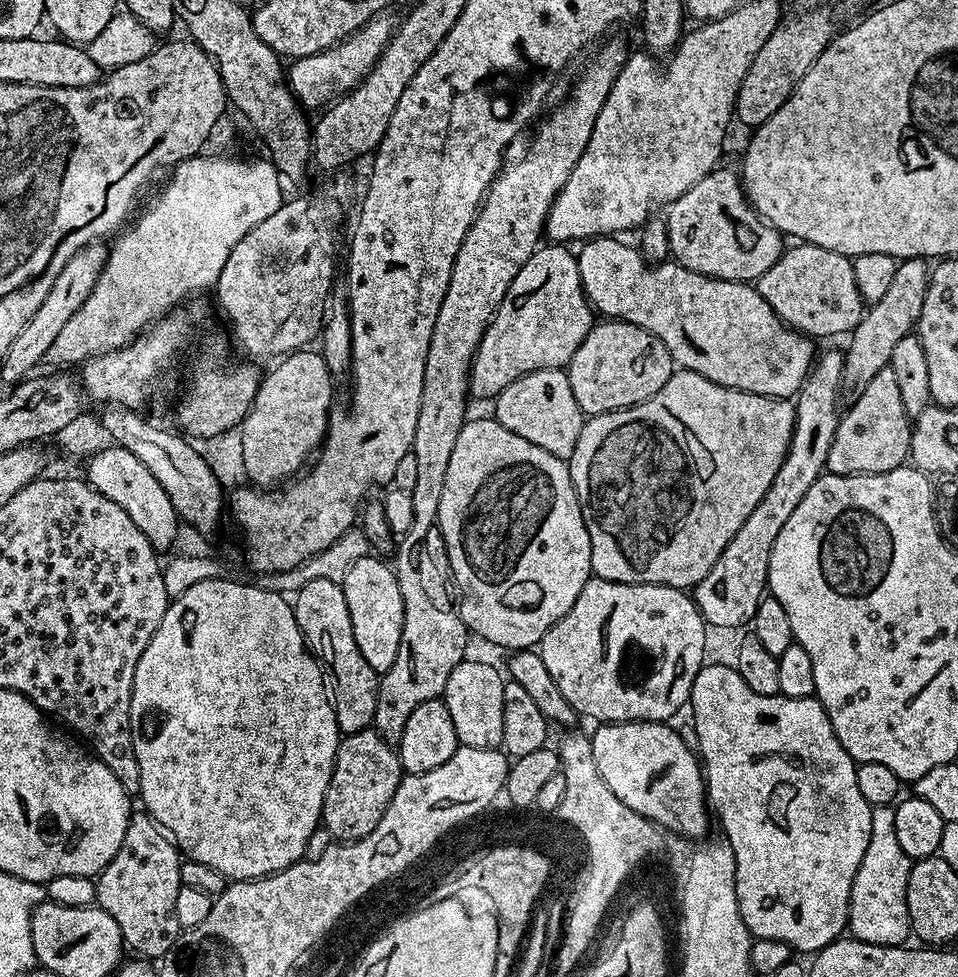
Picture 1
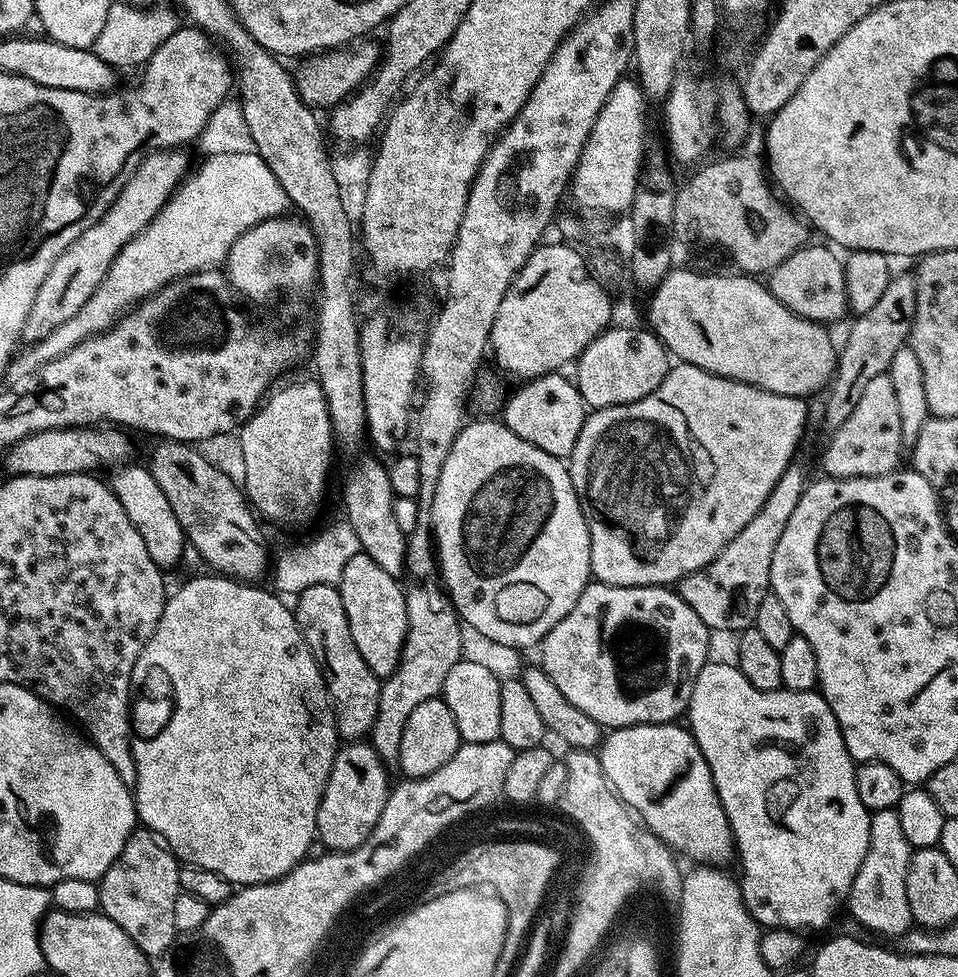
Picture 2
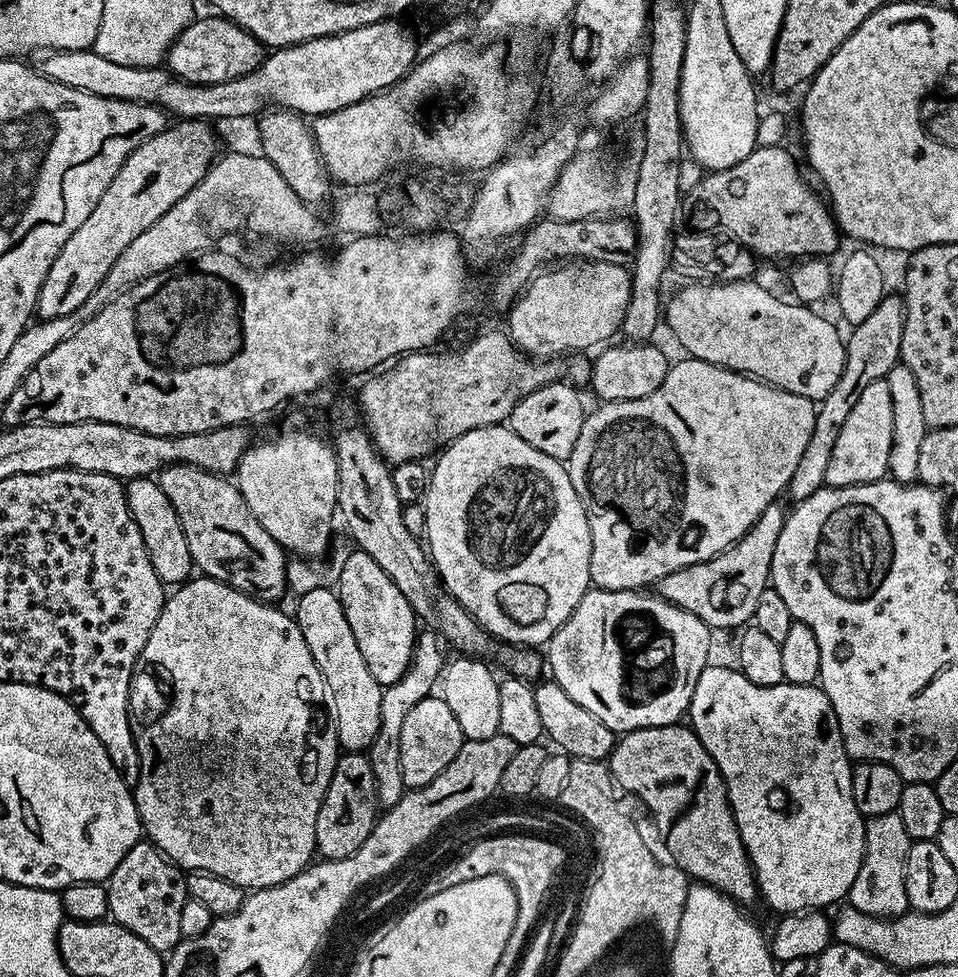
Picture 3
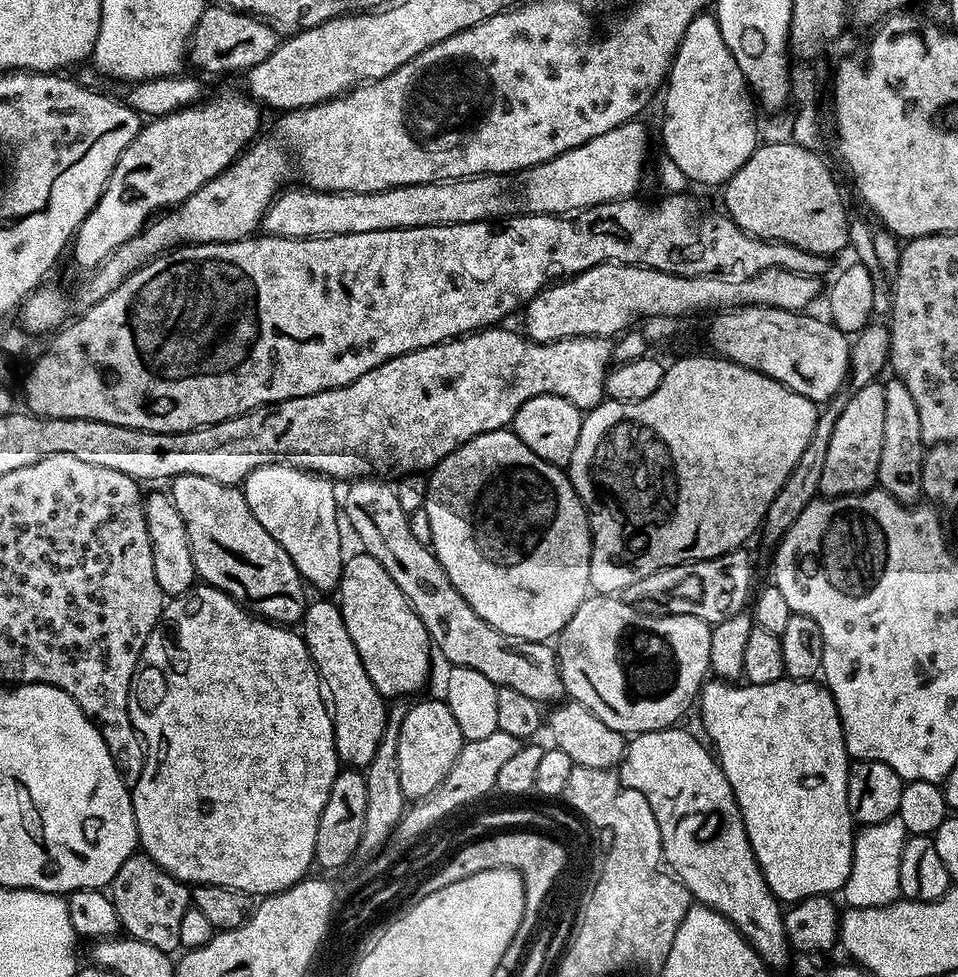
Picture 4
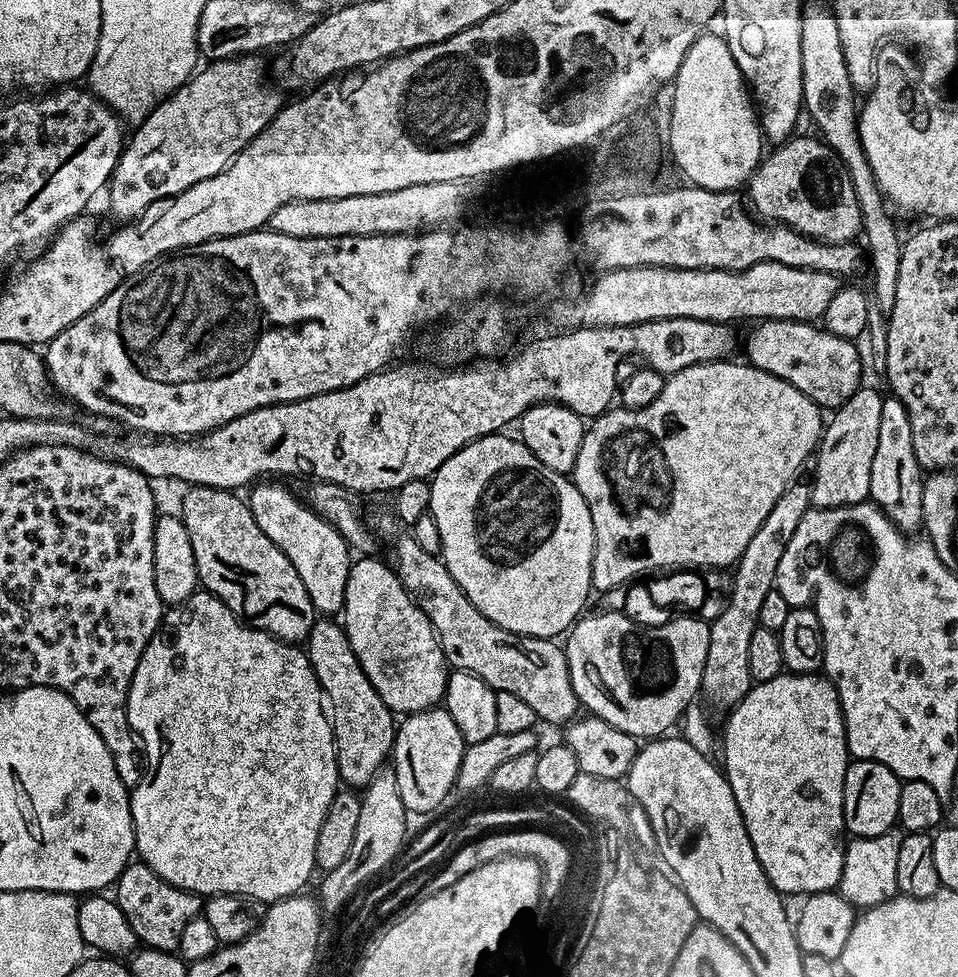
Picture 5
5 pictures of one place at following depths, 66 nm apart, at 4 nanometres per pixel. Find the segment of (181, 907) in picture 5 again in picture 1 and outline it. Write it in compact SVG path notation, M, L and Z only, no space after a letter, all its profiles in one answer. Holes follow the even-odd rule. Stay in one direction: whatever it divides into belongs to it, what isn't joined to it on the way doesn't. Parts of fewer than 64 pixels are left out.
M143 810L133 811L126 826L126 838L122 838L122 846L118 846L118 854L107 866L100 871L100 875L95 877L96 882L96 904L114 922L118 922L118 930L122 930L122 938L133 953L144 958L156 956L162 958L174 946L174 942L180 937L182 931L178 918L174 914L174 902L178 899L180 883L180 866L182 863L182 853L176 846L176 841L165 832L164 827L149 816Z

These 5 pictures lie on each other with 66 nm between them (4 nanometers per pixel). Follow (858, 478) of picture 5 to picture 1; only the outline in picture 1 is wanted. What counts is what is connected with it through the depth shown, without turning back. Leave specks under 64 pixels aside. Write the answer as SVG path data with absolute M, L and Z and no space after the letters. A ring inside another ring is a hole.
M889 367L878 370L858 402L847 405L841 415L830 446L827 471L833 476L869 476L905 467L912 450L913 427L906 406L902 406L894 370Z

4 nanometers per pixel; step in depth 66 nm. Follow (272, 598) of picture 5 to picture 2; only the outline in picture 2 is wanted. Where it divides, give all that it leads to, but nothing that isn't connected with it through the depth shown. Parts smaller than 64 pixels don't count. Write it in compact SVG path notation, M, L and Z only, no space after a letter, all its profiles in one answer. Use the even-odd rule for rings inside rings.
M161 439L159 442L156 442L156 445L152 448L152 457L146 461L146 467L149 472L152 473L152 477L154 478L154 482L158 482L159 488L162 490L162 494L166 494L167 500L170 501L170 506L174 506L174 514L178 514L178 522L182 526L182 530L184 531L185 541L197 551L199 559L201 561L209 564L211 571L216 574L225 575L229 578L239 578L244 582L256 582L260 575L267 573L270 568L270 558L268 560L268 548L264 545L264 540L260 537L260 532L256 529L256 520L258 521L258 516L255 511L250 507L248 502L248 497L244 495L241 485L239 483L236 484L231 480L230 477L227 476L226 473L223 472L222 469L219 468L216 464L211 464L210 461L207 460L206 457L203 456L202 453L199 452L199 447L193 446L188 442L181 442L178 440L165 440Z

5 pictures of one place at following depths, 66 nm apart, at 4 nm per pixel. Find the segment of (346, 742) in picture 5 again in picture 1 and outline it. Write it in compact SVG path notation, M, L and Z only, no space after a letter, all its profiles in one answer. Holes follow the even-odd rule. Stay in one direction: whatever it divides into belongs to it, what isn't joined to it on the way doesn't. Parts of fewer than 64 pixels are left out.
M317 578L307 582L306 586L295 589L294 596L296 600L294 599L292 604L292 613L296 615L308 651L316 657L324 673L324 687L328 690L341 733L347 734L372 727L374 706L378 706L380 676L372 669L370 662L362 658L362 650L358 650L358 642L354 642L354 626L350 626L350 609L346 607L346 594L343 587L324 578Z

